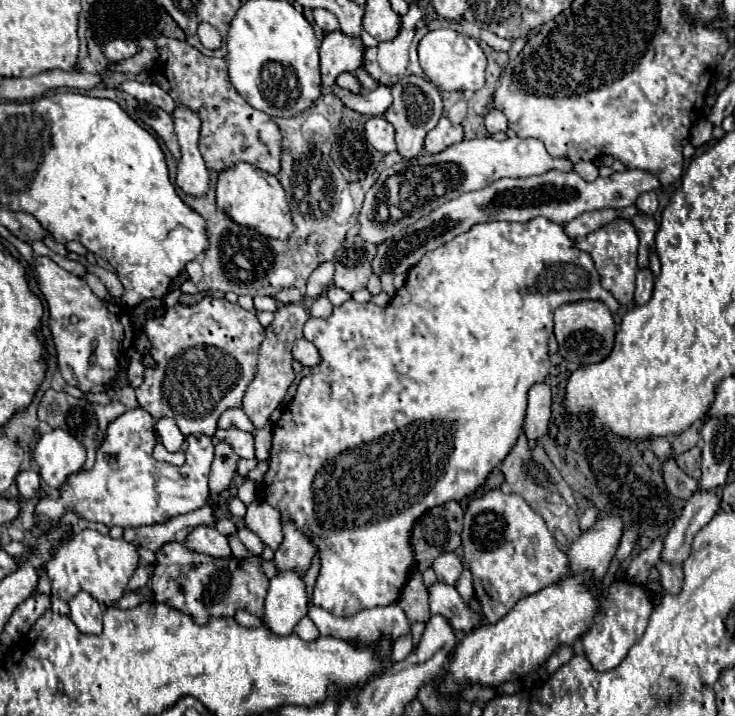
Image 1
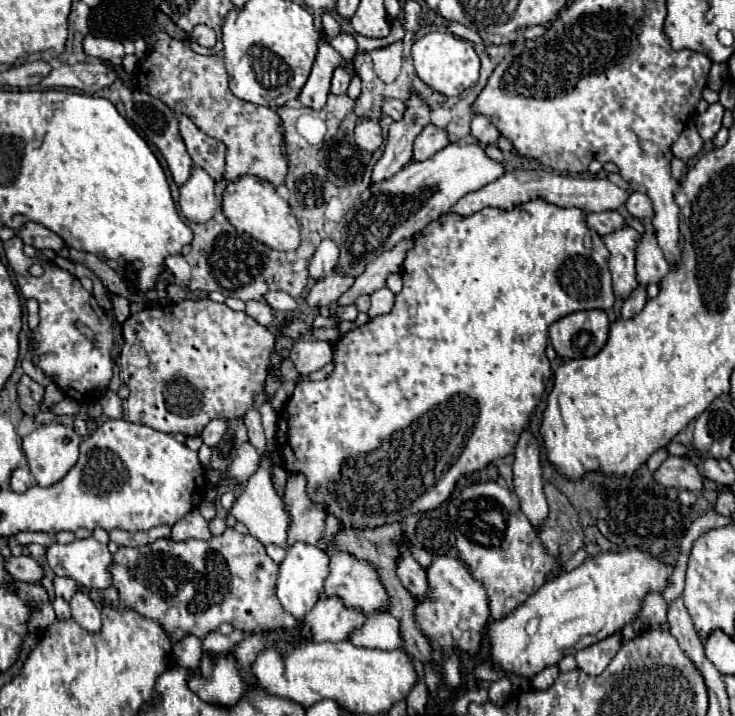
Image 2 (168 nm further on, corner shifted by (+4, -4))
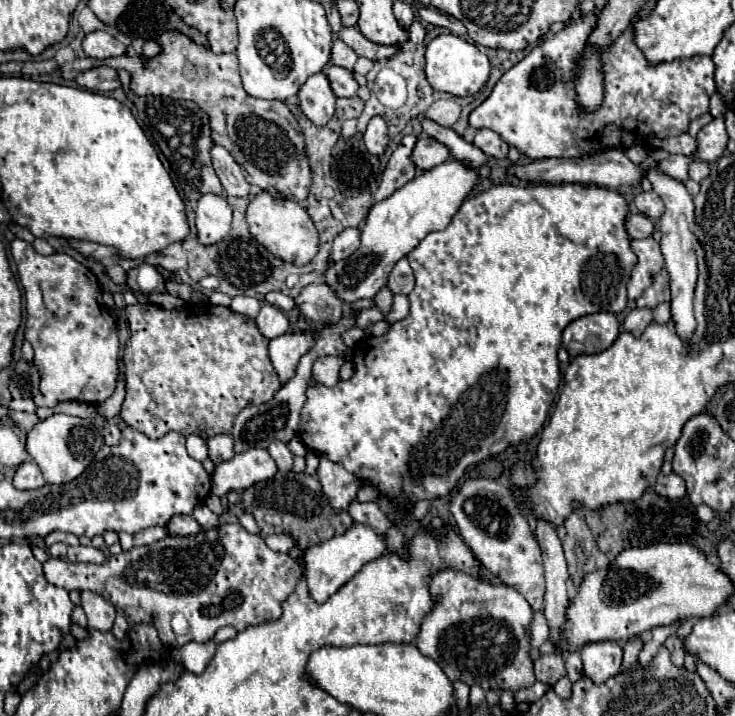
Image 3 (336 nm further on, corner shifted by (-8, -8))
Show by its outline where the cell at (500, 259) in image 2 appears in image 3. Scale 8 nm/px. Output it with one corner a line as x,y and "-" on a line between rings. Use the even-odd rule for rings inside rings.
506,183
494,185
488,191
468,197
446,229
428,233
418,243
418,247
412,249
412,255
408,255
408,261
416,275
416,287
408,295
410,315
402,321
396,321
386,335
366,337
354,347
354,375
350,379
340,381
334,387
308,387
308,399
302,409
298,431
304,445
316,453
326,453
332,461
342,463
350,473
370,481
372,485
378,485
382,493
388,493
388,497
400,497
404,493
414,503
420,499
436,499
448,495
464,475
468,465
482,463
490,455
504,451
508,445
530,439
544,425
558,393
560,367
556,351
562,343
564,327
582,315
598,311
620,313
626,307
626,283
630,279
632,267
636,265
636,255
630,249
630,235
624,227
628,213
628,203
618,191
604,187
586,187
580,183
536,187
516,187

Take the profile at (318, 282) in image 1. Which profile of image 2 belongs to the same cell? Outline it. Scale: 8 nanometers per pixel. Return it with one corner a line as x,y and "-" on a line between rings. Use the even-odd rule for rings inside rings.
326,239
318,245
314,257
310,259
310,265
308,265
308,273
310,277
316,281
316,279
324,279
324,275
330,275
334,271
338,263
338,247
334,245
334,241

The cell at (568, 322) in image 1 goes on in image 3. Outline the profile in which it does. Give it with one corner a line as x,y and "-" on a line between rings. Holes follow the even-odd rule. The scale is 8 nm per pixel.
592,313
572,321
562,333
562,347
572,355
590,355
608,349
620,333
614,313

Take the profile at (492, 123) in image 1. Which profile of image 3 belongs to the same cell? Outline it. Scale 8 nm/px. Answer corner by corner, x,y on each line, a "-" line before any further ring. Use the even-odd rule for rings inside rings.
480,129
480,131
476,131
474,145
476,145
478,149
482,149
488,157
494,157
494,159
504,159
504,157
508,157
508,143
502,141
500,135
496,135
496,133
490,131
490,129

